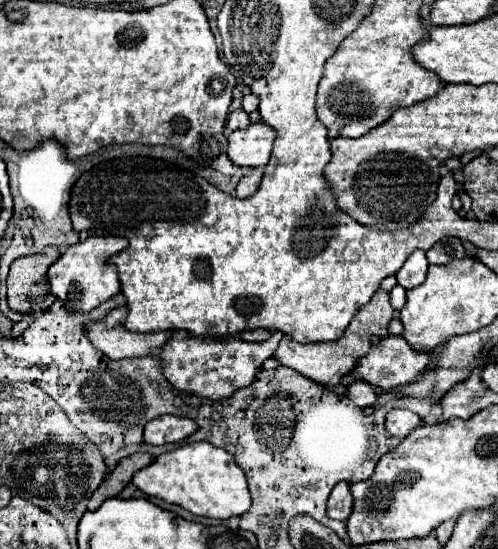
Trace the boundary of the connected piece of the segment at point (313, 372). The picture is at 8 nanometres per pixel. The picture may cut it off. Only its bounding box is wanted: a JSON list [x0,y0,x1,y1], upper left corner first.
[275,289,393,385]

